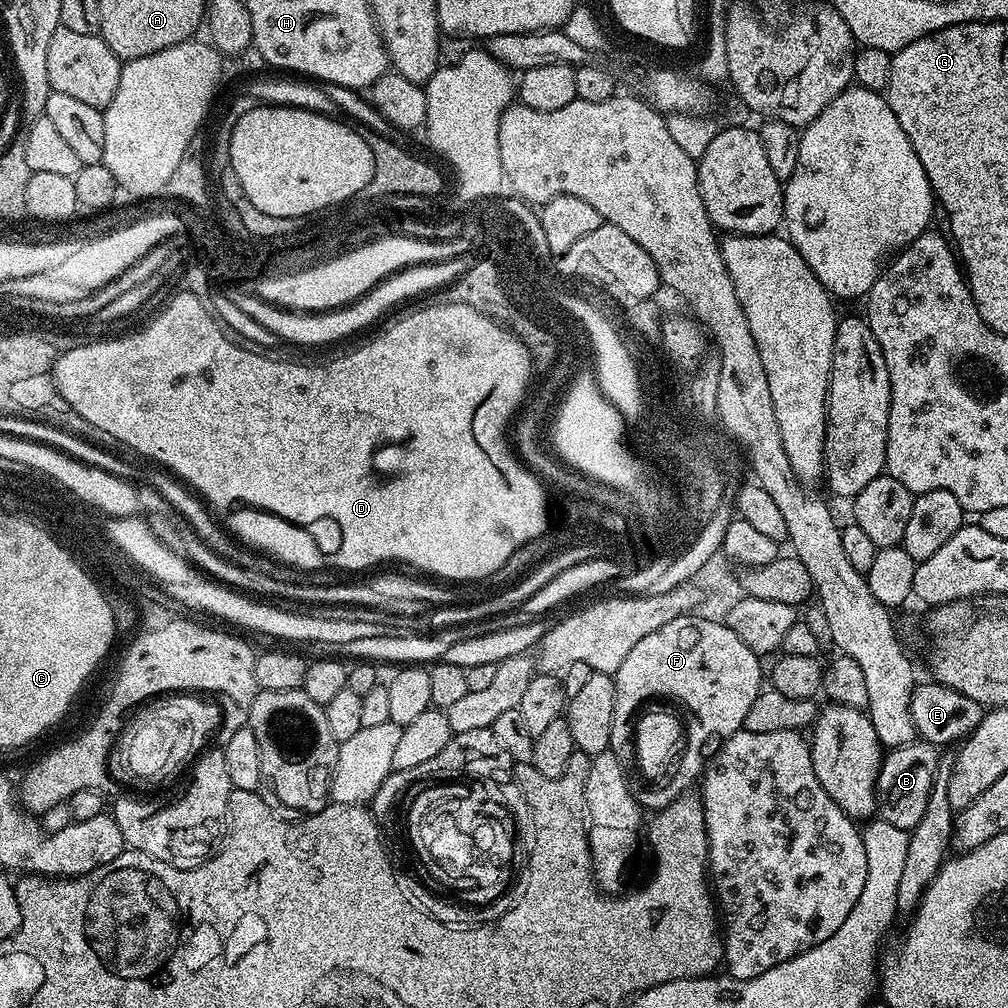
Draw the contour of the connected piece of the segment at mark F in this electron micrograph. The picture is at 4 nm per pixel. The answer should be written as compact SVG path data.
M697 614L679 616L666 626L658 626L630 654L626 654L626 662L622 662L620 669L615 672L616 697L614 698L614 726L610 726L610 750L618 758L618 762L625 770L631 770L634 766L634 757L632 757L632 748L634 738L632 738L632 712L638 711L641 704L648 703L658 694L667 694L672 692L672 696L680 696L680 700L688 700L692 704L692 744L700 748L700 740L711 741L715 736L727 738L745 727L748 715L750 714L750 705L754 698L762 691L760 684L760 664L761 657L757 656L734 630L728 628L727 623L718 621L704 621Z

